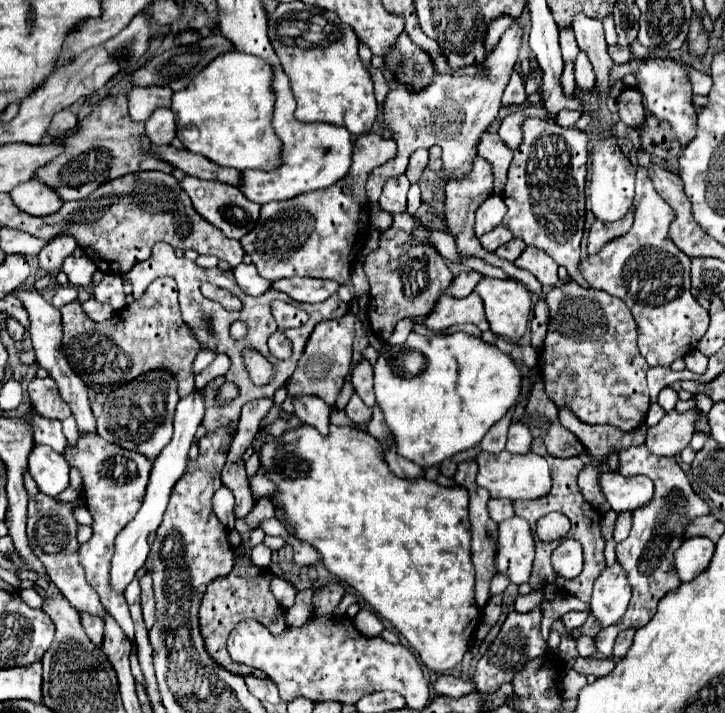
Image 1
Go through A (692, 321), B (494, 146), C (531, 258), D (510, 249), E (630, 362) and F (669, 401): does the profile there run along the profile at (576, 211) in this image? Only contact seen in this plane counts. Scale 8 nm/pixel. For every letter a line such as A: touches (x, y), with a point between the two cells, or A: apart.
A: touches (583, 276)
B: touches (507, 172)
C: touches (546, 253)
D: touches (520, 239)
E: touches (579, 284)
F: apart

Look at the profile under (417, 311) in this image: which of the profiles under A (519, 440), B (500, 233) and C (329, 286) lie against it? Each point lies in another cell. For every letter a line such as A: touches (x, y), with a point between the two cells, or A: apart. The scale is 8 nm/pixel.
A: apart
B: apart
C: apart

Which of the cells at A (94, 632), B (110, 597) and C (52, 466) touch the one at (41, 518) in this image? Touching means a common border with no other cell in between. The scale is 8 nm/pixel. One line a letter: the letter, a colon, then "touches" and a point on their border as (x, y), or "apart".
A: touches (91, 614)
B: touches (87, 580)
C: touches (46, 493)

